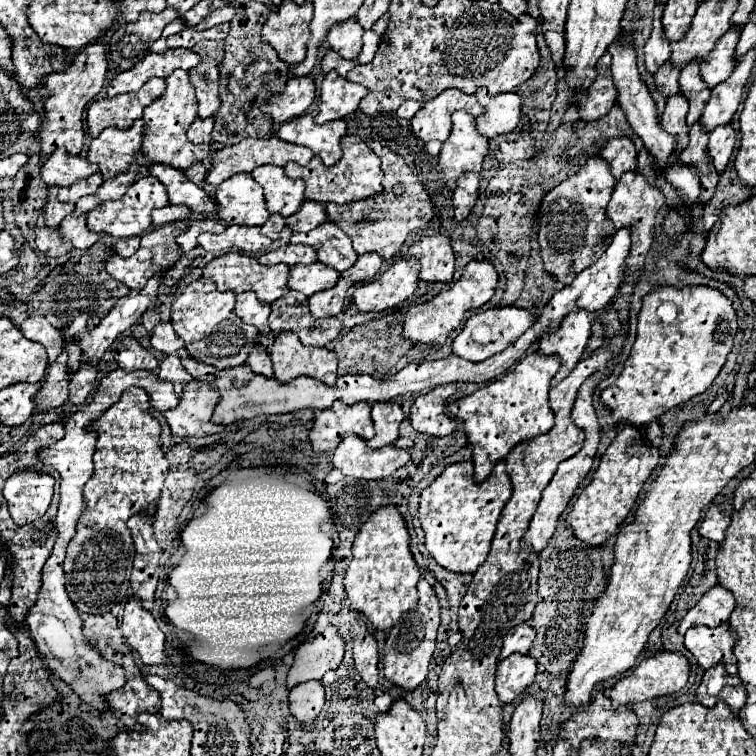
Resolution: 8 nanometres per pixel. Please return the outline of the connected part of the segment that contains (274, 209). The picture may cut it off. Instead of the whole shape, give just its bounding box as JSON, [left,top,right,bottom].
[251,165,305,217]

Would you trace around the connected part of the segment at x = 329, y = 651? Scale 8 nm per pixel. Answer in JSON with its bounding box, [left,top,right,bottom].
[287,627,345,689]

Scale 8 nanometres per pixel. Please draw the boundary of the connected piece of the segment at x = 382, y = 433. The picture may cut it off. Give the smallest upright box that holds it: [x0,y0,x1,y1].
[367,403,403,449]

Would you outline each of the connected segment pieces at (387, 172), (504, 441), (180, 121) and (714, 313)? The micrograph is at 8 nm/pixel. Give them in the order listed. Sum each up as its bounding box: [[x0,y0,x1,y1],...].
[[327,143,433,259],[447,353,559,483],[143,69,211,171],[601,287,737,425]]

